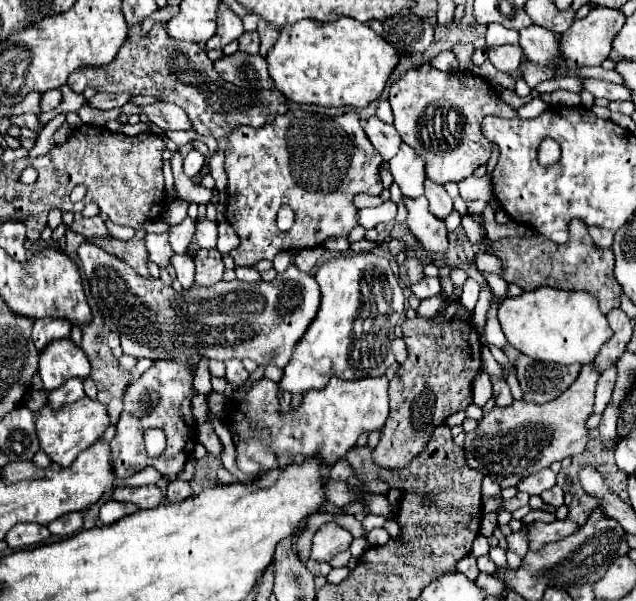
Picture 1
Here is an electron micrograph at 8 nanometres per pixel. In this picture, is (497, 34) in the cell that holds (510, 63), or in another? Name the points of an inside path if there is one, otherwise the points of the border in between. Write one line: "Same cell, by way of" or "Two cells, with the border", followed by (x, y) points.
Two cells, with the border (487, 47), (497, 48), (498, 46), (505, 46), (508, 44), (519, 45)

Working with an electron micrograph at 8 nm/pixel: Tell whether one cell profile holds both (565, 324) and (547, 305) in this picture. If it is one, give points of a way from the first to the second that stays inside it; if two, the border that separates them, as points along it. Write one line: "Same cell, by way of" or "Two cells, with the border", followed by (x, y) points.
Same cell, by way of (553, 317)

